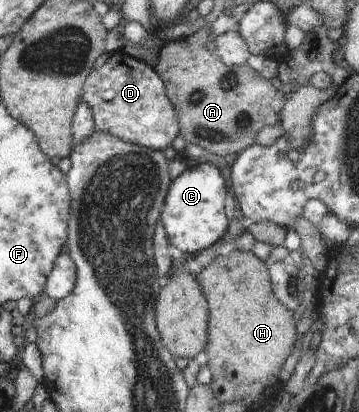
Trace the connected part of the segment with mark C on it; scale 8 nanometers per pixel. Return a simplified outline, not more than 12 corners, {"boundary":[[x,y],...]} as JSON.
{"boundary":[[209,163],[171,182],[160,220],[170,245],[225,240],[225,179]]}

